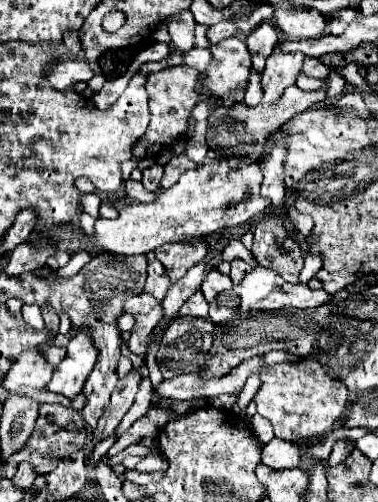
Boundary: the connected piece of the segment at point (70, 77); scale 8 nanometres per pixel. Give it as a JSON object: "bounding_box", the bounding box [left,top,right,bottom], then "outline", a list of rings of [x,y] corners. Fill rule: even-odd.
{"bounding_box":[47,60,95,90],"outline":[[[65,60],[65,62],[55,64],[47,72],[47,80],[55,90],[71,88],[77,82],[89,82],[93,76],[95,76],[95,72],[83,60]]]}

